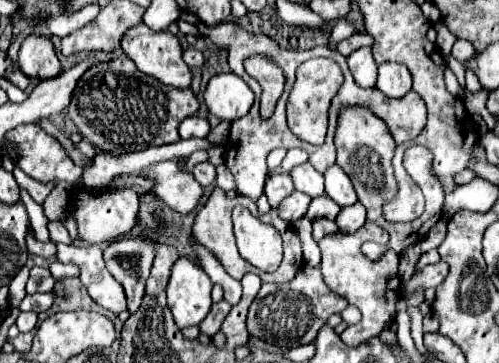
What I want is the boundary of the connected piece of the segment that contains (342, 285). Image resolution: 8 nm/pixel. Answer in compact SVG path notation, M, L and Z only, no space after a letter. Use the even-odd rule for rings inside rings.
M366 223L360 227L354 235L326 235L326 239L320 241L322 249L322 275L326 285L340 297L344 297L350 305L358 307L362 313L360 323L348 325L346 331L340 335L348 347L358 347L358 343L364 343L370 337L380 335L388 325L396 319L396 301L400 299L400 277L398 277L398 261L400 255L394 251L388 251L380 261L370 261L362 255L360 245L364 241L376 241L376 243L388 243L386 231L374 223Z

